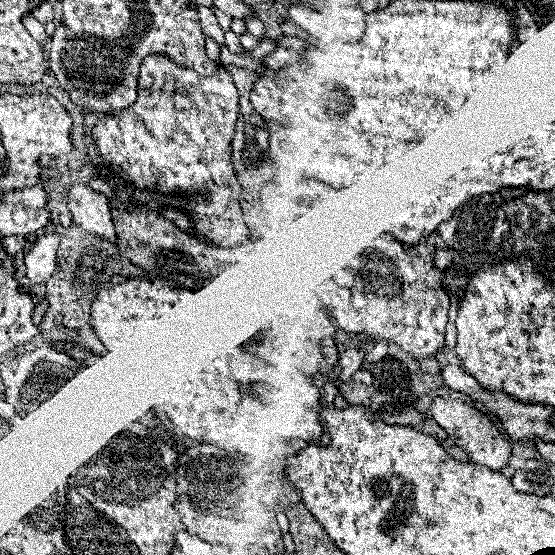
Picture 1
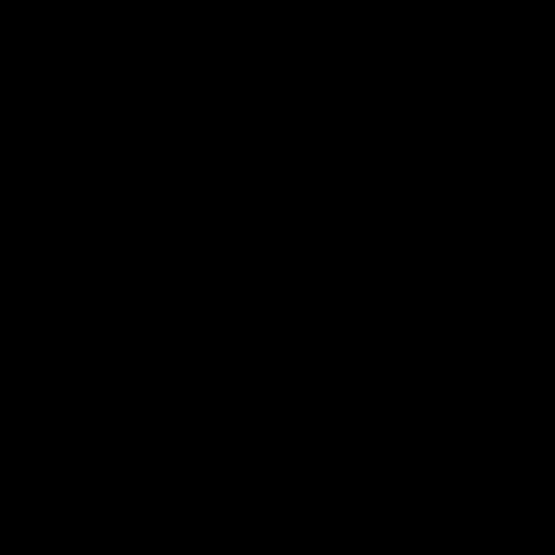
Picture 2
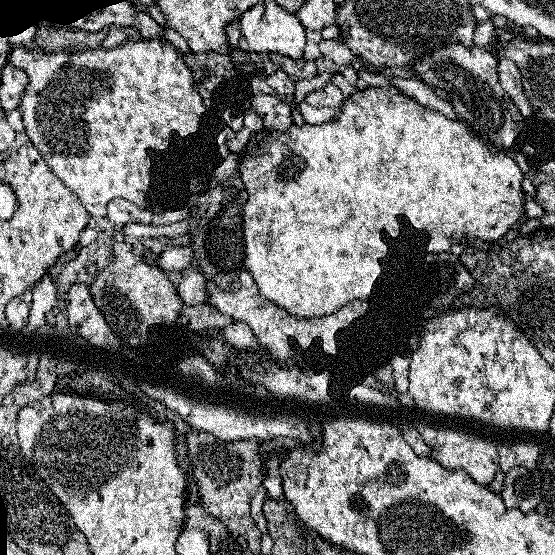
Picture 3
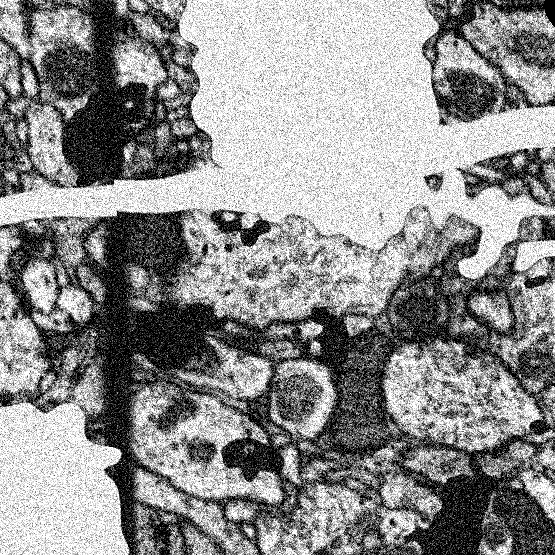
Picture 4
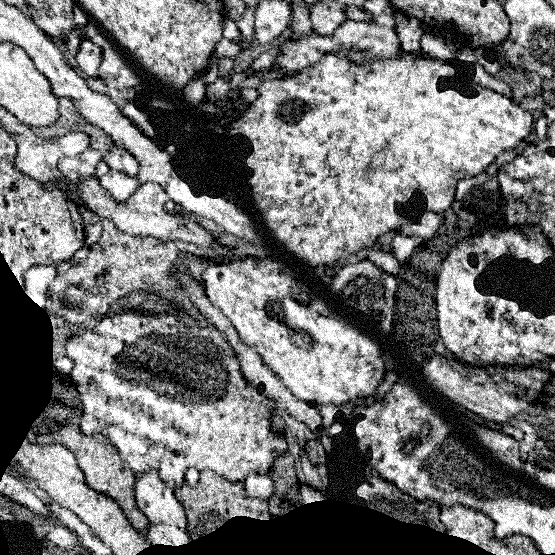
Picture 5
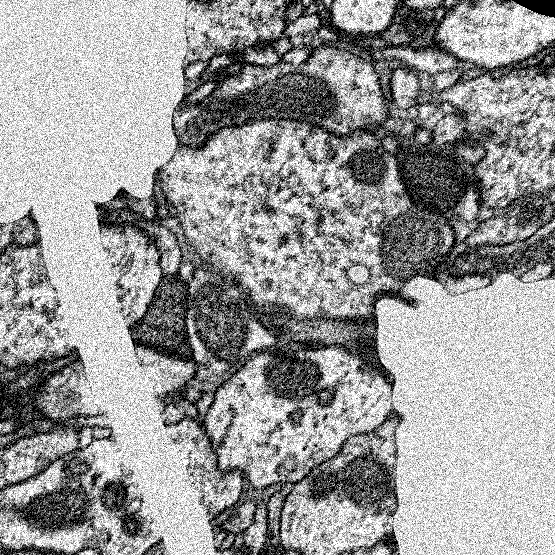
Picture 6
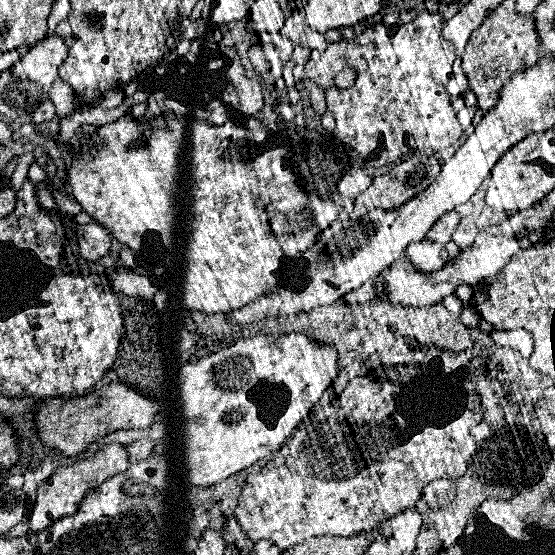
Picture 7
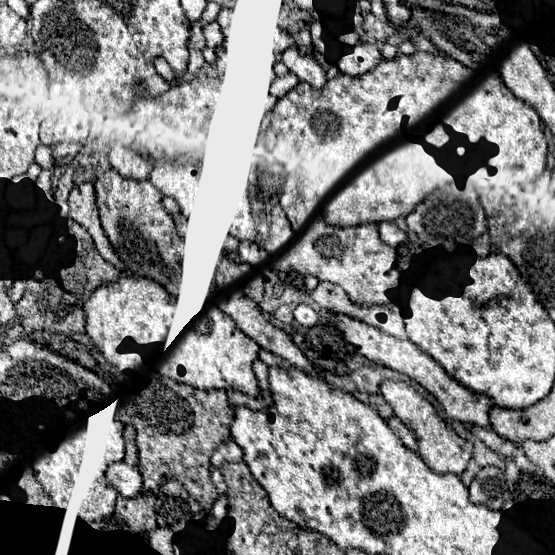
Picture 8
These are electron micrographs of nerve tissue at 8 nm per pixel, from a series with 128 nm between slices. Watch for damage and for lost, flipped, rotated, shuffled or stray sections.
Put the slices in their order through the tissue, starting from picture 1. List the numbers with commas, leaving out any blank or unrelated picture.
1, 8, 3, 4, 5, 7, 6

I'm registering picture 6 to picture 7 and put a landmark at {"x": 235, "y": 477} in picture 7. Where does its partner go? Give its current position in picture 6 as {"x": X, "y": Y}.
{"x": 286, "y": 484}

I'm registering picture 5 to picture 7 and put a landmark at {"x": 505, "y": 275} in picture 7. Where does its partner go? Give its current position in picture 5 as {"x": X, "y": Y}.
{"x": 48, "y": 200}

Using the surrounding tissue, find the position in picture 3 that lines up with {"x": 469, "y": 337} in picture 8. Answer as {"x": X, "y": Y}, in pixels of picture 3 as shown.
{"x": 468, "y": 395}

